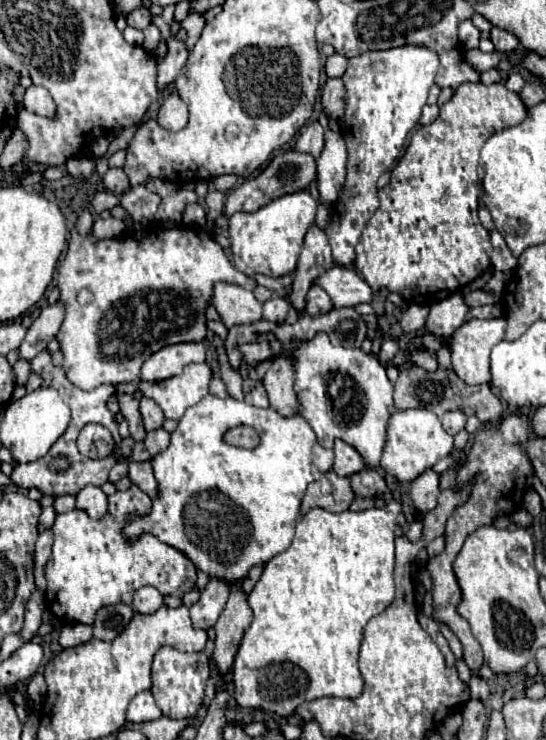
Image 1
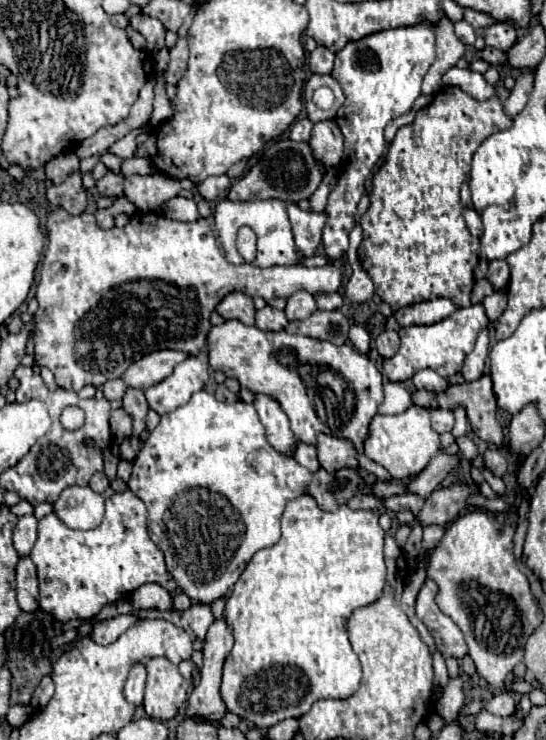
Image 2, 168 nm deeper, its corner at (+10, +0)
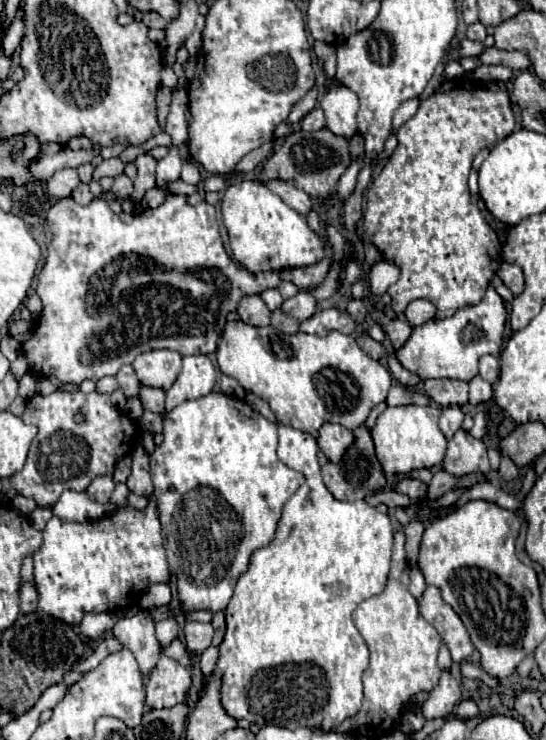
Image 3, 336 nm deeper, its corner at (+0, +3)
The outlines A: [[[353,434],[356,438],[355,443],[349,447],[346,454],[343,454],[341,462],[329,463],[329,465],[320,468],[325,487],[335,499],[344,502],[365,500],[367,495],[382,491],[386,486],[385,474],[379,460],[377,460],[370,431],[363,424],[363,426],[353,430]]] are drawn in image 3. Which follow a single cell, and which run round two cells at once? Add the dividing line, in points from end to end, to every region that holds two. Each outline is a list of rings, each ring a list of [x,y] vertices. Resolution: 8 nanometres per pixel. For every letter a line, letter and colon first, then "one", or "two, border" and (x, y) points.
A: one

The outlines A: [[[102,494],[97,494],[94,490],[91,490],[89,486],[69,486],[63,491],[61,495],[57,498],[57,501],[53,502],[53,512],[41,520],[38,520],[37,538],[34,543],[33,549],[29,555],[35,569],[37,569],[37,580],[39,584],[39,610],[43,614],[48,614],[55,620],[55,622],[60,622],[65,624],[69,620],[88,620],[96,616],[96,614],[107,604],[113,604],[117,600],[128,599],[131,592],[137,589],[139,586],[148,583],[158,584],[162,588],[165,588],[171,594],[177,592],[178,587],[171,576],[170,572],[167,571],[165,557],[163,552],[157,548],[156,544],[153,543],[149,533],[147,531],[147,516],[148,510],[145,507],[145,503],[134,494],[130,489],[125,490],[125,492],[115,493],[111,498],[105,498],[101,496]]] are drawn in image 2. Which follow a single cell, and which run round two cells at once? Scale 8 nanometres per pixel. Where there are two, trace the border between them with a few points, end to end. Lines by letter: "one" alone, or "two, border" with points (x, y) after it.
A: two, border (105, 500), (102, 519), (95, 527), (88, 529), (74, 529), (52, 513)

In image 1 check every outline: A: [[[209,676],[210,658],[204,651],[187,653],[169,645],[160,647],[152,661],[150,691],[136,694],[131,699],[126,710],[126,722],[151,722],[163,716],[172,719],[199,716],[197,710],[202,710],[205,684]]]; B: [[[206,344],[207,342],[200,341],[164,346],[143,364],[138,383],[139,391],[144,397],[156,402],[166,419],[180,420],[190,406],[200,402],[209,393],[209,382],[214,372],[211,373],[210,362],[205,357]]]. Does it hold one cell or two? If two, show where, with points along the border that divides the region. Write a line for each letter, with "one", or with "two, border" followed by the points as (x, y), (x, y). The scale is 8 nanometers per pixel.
A: two, border (150, 690), (152, 698), (163, 715)
B: two, border (207, 361), (189, 363), (179, 373), (165, 379), (140, 381)

